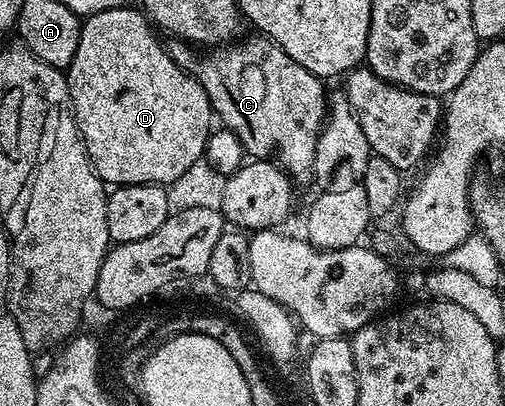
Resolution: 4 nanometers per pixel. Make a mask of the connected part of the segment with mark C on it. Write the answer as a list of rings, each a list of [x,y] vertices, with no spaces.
[[[266,37],[254,38],[244,43],[216,45],[200,59],[200,52],[189,43],[172,42],[169,50],[177,66],[199,80],[218,122],[220,119],[219,123],[240,139],[248,156],[274,160],[292,180],[310,180],[319,135],[327,117],[328,88],[323,88],[320,76],[297,65],[276,43]]]

